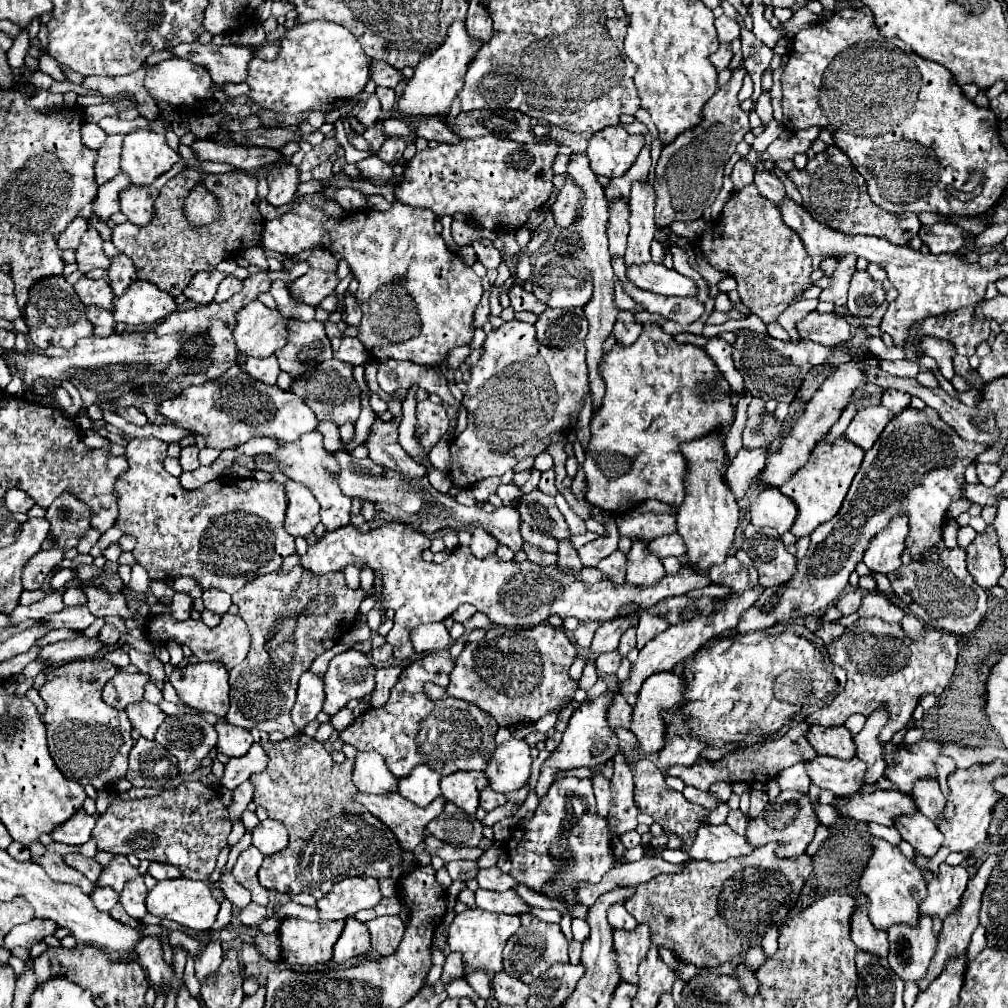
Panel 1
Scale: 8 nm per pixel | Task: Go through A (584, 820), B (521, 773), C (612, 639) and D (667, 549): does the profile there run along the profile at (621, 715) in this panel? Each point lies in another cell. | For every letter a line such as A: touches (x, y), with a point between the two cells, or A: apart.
A: apart
B: apart
C: apart
D: apart

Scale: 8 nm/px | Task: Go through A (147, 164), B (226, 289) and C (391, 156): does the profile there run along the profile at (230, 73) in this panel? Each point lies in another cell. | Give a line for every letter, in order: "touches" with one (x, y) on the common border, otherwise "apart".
A: apart
B: apart
C: apart

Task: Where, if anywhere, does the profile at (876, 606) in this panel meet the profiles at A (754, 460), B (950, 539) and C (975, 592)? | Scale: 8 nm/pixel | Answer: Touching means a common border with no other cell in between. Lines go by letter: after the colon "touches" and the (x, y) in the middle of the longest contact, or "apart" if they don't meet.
A: apart
B: apart
C: touches (898, 605)

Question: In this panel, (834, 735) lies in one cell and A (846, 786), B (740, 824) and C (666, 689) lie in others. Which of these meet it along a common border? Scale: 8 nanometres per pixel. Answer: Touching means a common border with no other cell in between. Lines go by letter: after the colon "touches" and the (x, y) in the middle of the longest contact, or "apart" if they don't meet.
A: touches (836, 757)
B: apart
C: apart

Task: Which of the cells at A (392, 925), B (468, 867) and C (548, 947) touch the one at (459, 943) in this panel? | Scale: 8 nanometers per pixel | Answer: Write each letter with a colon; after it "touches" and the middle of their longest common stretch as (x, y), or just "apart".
A: apart
B: apart
C: touches (506, 943)

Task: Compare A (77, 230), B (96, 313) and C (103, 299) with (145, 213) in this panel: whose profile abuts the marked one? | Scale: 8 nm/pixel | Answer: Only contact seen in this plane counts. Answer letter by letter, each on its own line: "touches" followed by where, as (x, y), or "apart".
A: apart
B: apart
C: apart

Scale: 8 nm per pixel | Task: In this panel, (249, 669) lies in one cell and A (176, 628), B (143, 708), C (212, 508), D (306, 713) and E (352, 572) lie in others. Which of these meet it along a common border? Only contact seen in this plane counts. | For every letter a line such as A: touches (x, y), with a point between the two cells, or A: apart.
A: touches (249, 641)
B: apart
C: touches (264, 574)
D: touches (295, 700)
E: touches (346, 582)

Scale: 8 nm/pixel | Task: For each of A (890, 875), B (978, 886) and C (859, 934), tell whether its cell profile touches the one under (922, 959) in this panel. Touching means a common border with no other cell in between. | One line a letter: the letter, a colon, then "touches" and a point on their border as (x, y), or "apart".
A: touches (904, 923)
B: touches (929, 962)
C: touches (888, 943)

